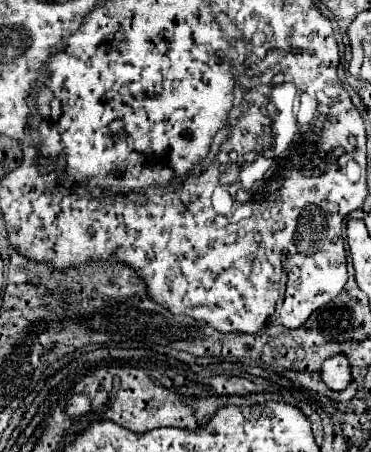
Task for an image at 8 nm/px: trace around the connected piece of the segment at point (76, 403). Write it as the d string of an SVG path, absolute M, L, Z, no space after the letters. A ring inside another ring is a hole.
M74 394L66 402L66 416L80 418L80 414L92 414L90 396L88 394Z

